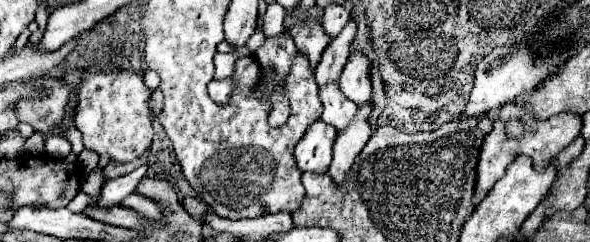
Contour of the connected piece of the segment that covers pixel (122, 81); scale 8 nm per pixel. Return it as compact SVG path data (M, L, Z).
M85 70L81 72L79 108L75 126L83 134L83 144L97 154L109 154L115 162L131 162L139 158L153 140L153 124L149 120L149 96L143 76L133 70Z

